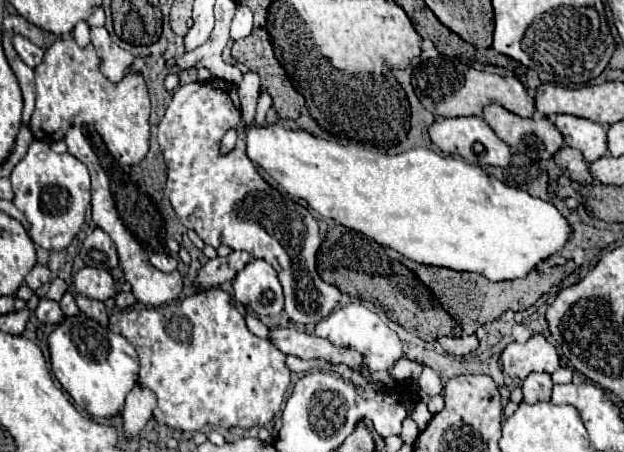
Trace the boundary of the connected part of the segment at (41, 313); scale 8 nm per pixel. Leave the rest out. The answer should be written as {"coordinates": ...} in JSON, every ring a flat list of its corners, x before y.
{"coordinates":[[40,298,40,304,36,308,36,318,44,324,58,324,64,318,64,314,62,314,58,302,48,300,48,298]]}

